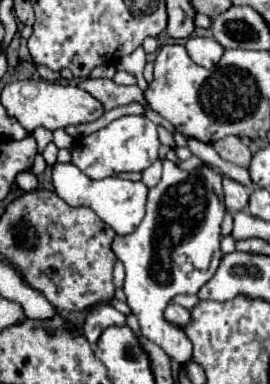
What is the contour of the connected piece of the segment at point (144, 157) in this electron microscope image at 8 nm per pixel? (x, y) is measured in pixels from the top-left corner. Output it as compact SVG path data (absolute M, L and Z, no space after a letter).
M123 116L107 124L105 128L75 140L71 154L73 164L89 178L101 180L121 172L143 172L157 160L161 142L157 138L157 126L145 116Z

